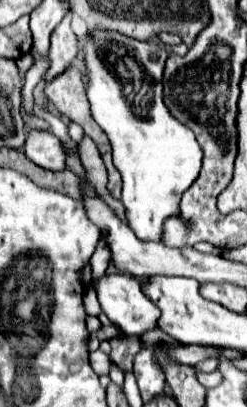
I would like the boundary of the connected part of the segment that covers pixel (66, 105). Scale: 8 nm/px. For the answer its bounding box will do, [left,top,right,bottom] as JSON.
[47,61,121,199]

